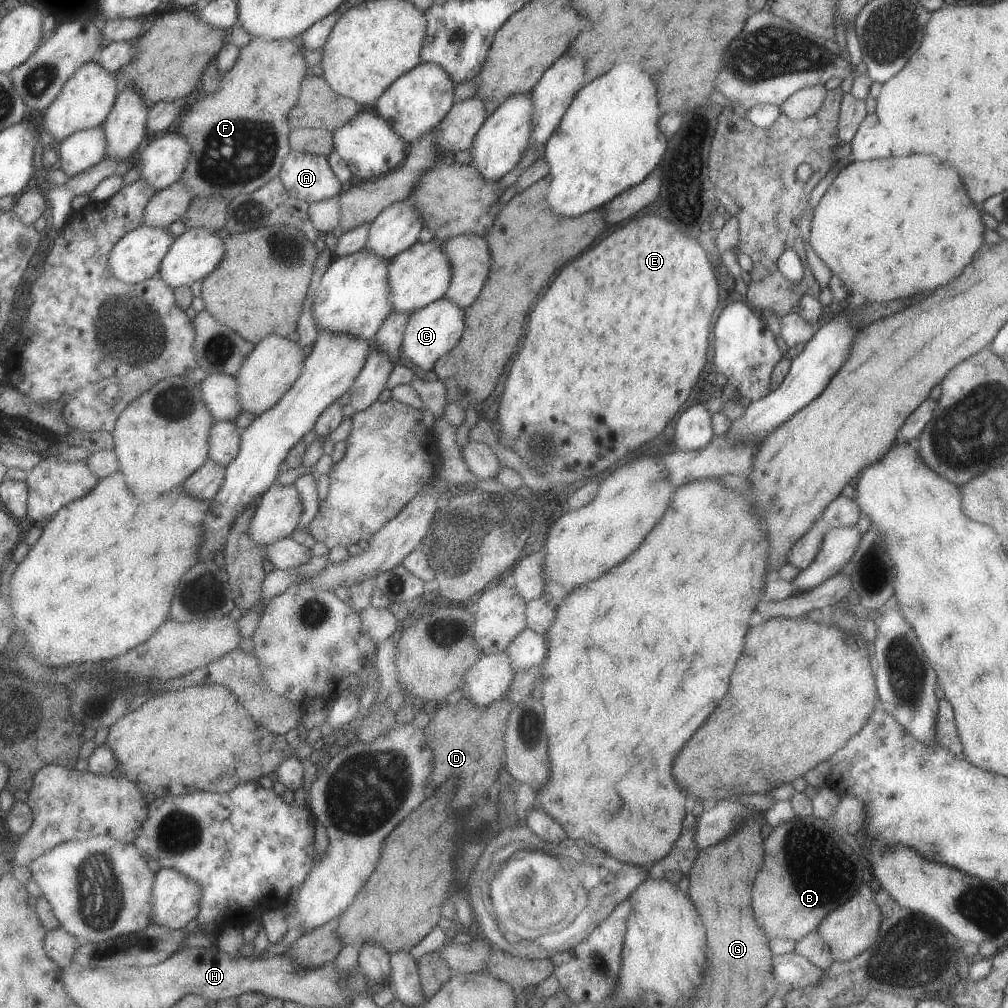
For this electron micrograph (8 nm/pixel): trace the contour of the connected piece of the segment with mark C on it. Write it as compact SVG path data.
M445 297L438 298L410 314L402 336L400 354L419 368L431 370L439 357L458 344L461 332L463 332L463 310Z

